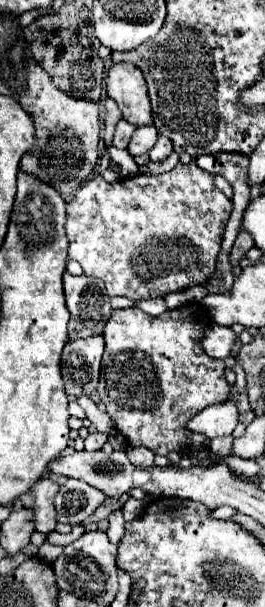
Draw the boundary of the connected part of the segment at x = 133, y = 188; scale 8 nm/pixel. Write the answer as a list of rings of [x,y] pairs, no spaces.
[[[194,162],[178,164],[174,170],[148,176],[136,174],[118,182],[106,182],[100,174],[92,176],[66,204],[66,234],[70,240],[68,256],[80,262],[84,274],[104,280],[108,296],[126,296],[132,300],[150,300],[204,284],[214,272],[226,222],[232,214],[232,202],[216,188],[214,178]]]

